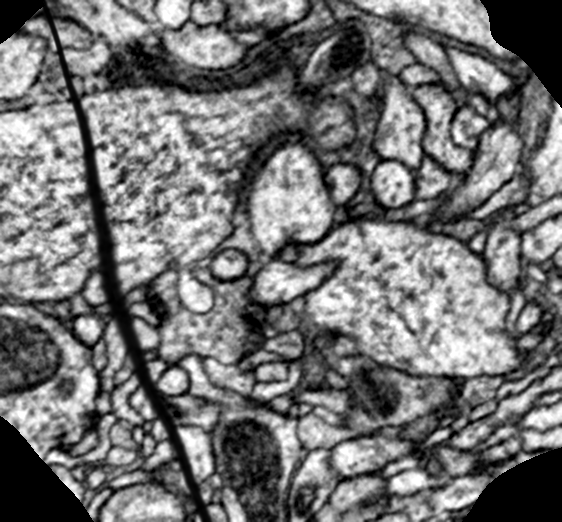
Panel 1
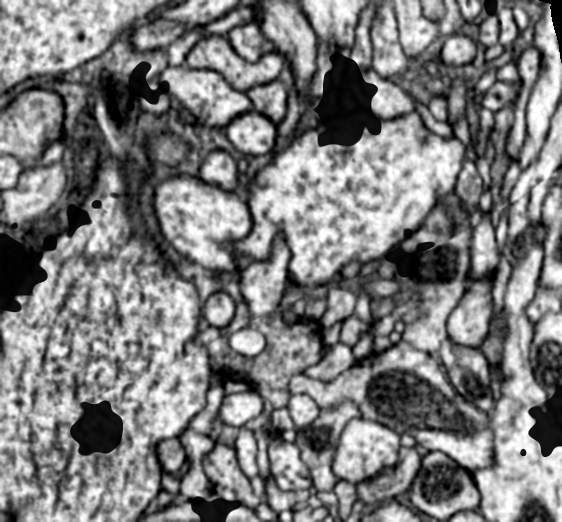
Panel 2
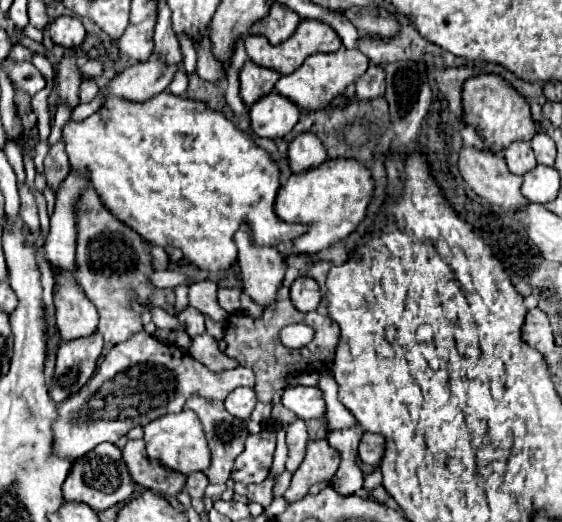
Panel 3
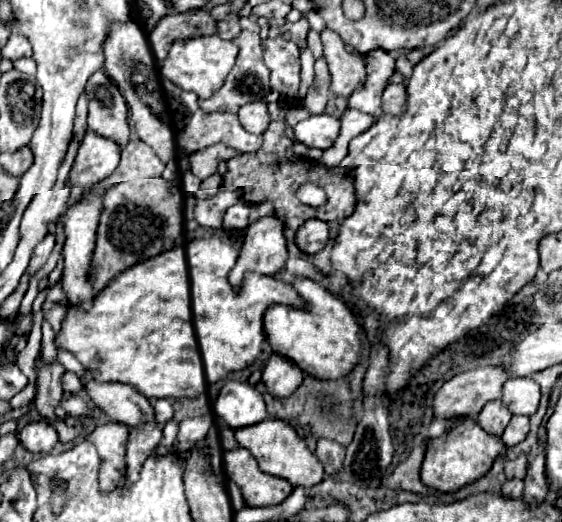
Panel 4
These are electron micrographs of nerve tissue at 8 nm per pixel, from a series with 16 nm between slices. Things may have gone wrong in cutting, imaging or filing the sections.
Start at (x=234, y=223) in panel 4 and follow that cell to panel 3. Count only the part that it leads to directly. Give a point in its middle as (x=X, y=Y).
(x=229, y=300)

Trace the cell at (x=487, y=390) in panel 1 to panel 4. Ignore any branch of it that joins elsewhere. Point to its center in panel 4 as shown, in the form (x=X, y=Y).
(x=55, y=305)

